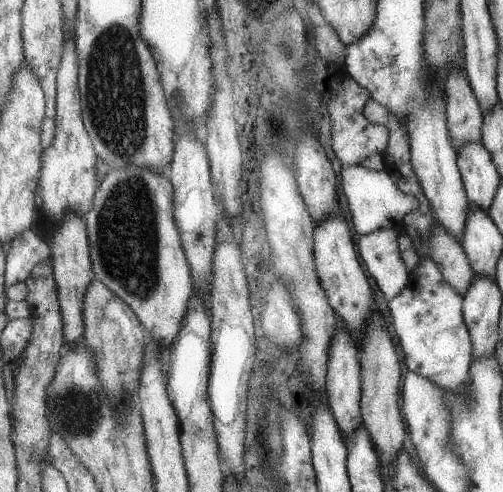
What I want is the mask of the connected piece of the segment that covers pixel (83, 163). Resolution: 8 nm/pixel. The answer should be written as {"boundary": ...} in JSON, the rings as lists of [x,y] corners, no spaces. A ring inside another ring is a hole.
{"boundary":[[[69,32],[62,33],[62,53],[56,78],[56,106],[53,140],[39,156],[39,176],[35,186],[35,206],[46,221],[59,222],[65,212],[83,216],[91,208],[96,190],[96,154],[81,120],[81,105],[77,84],[77,54]]]}

